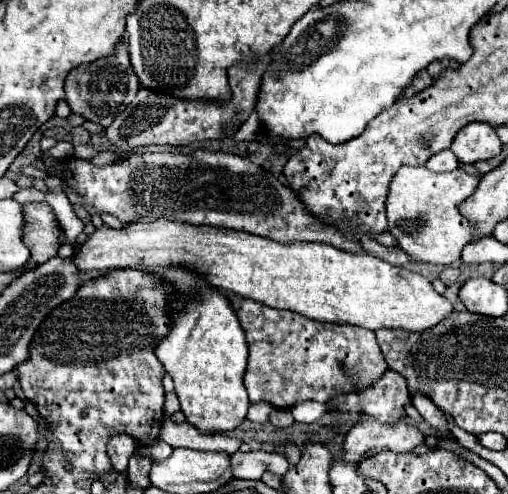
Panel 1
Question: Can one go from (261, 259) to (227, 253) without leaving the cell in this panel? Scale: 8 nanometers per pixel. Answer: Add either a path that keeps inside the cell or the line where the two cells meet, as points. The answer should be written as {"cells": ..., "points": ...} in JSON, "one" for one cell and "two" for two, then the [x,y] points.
{"cells":"one","points":[[230,256]]}

